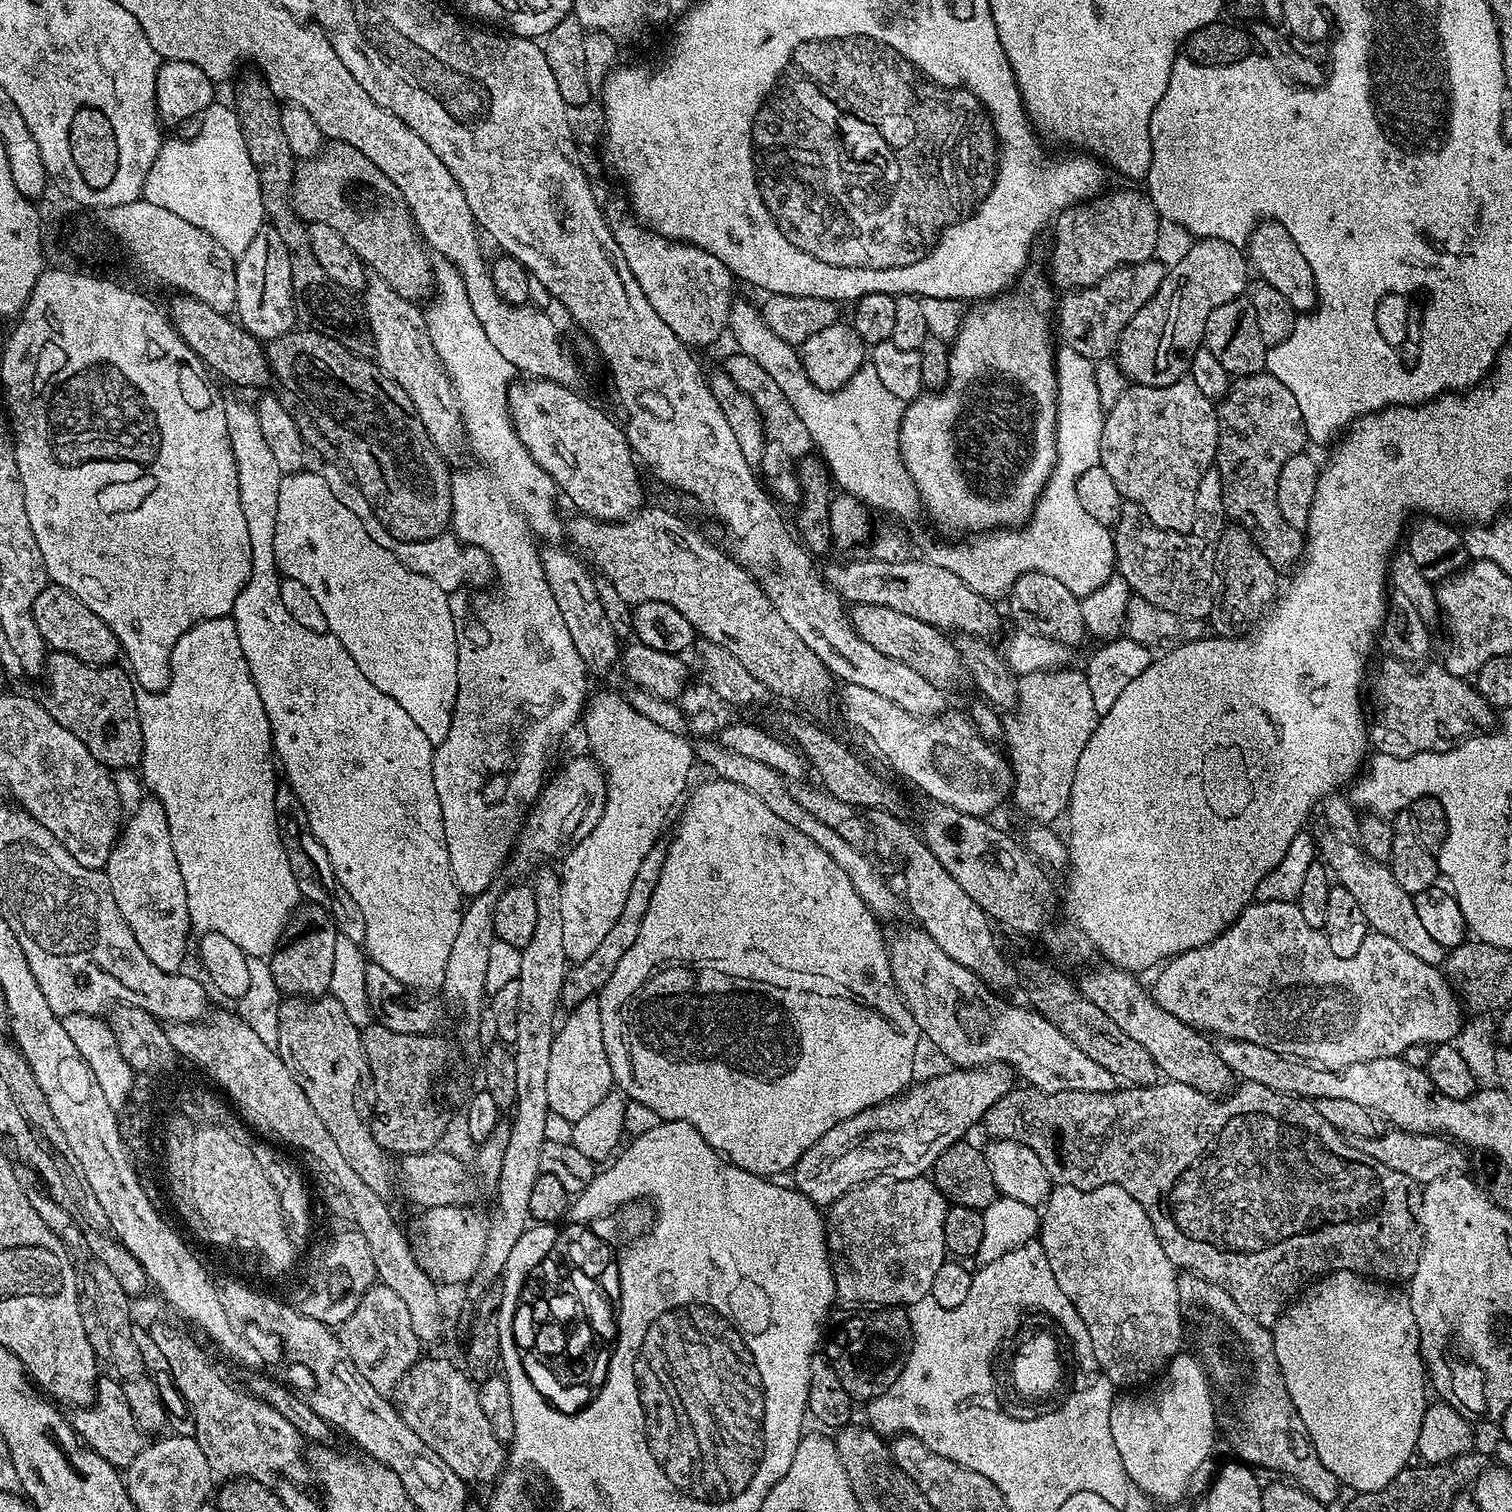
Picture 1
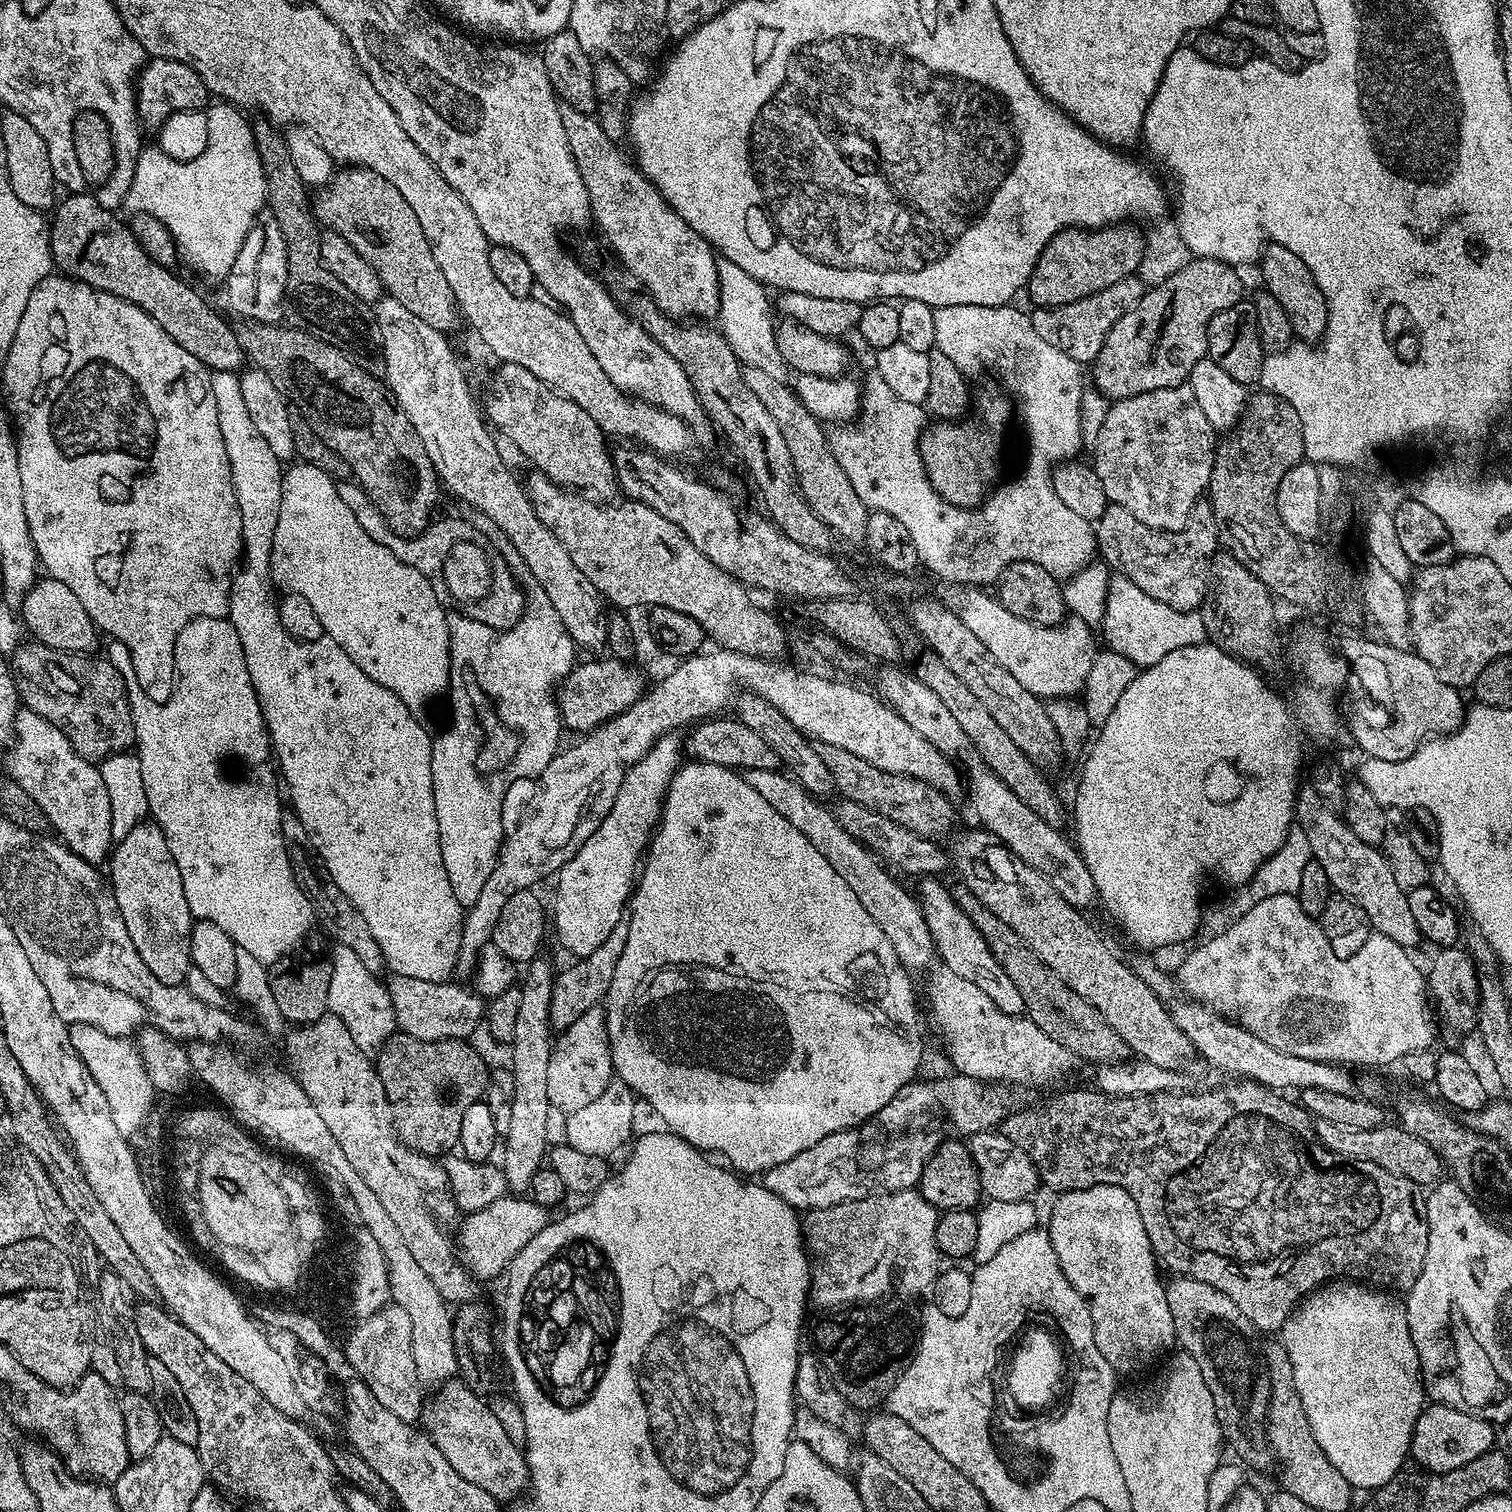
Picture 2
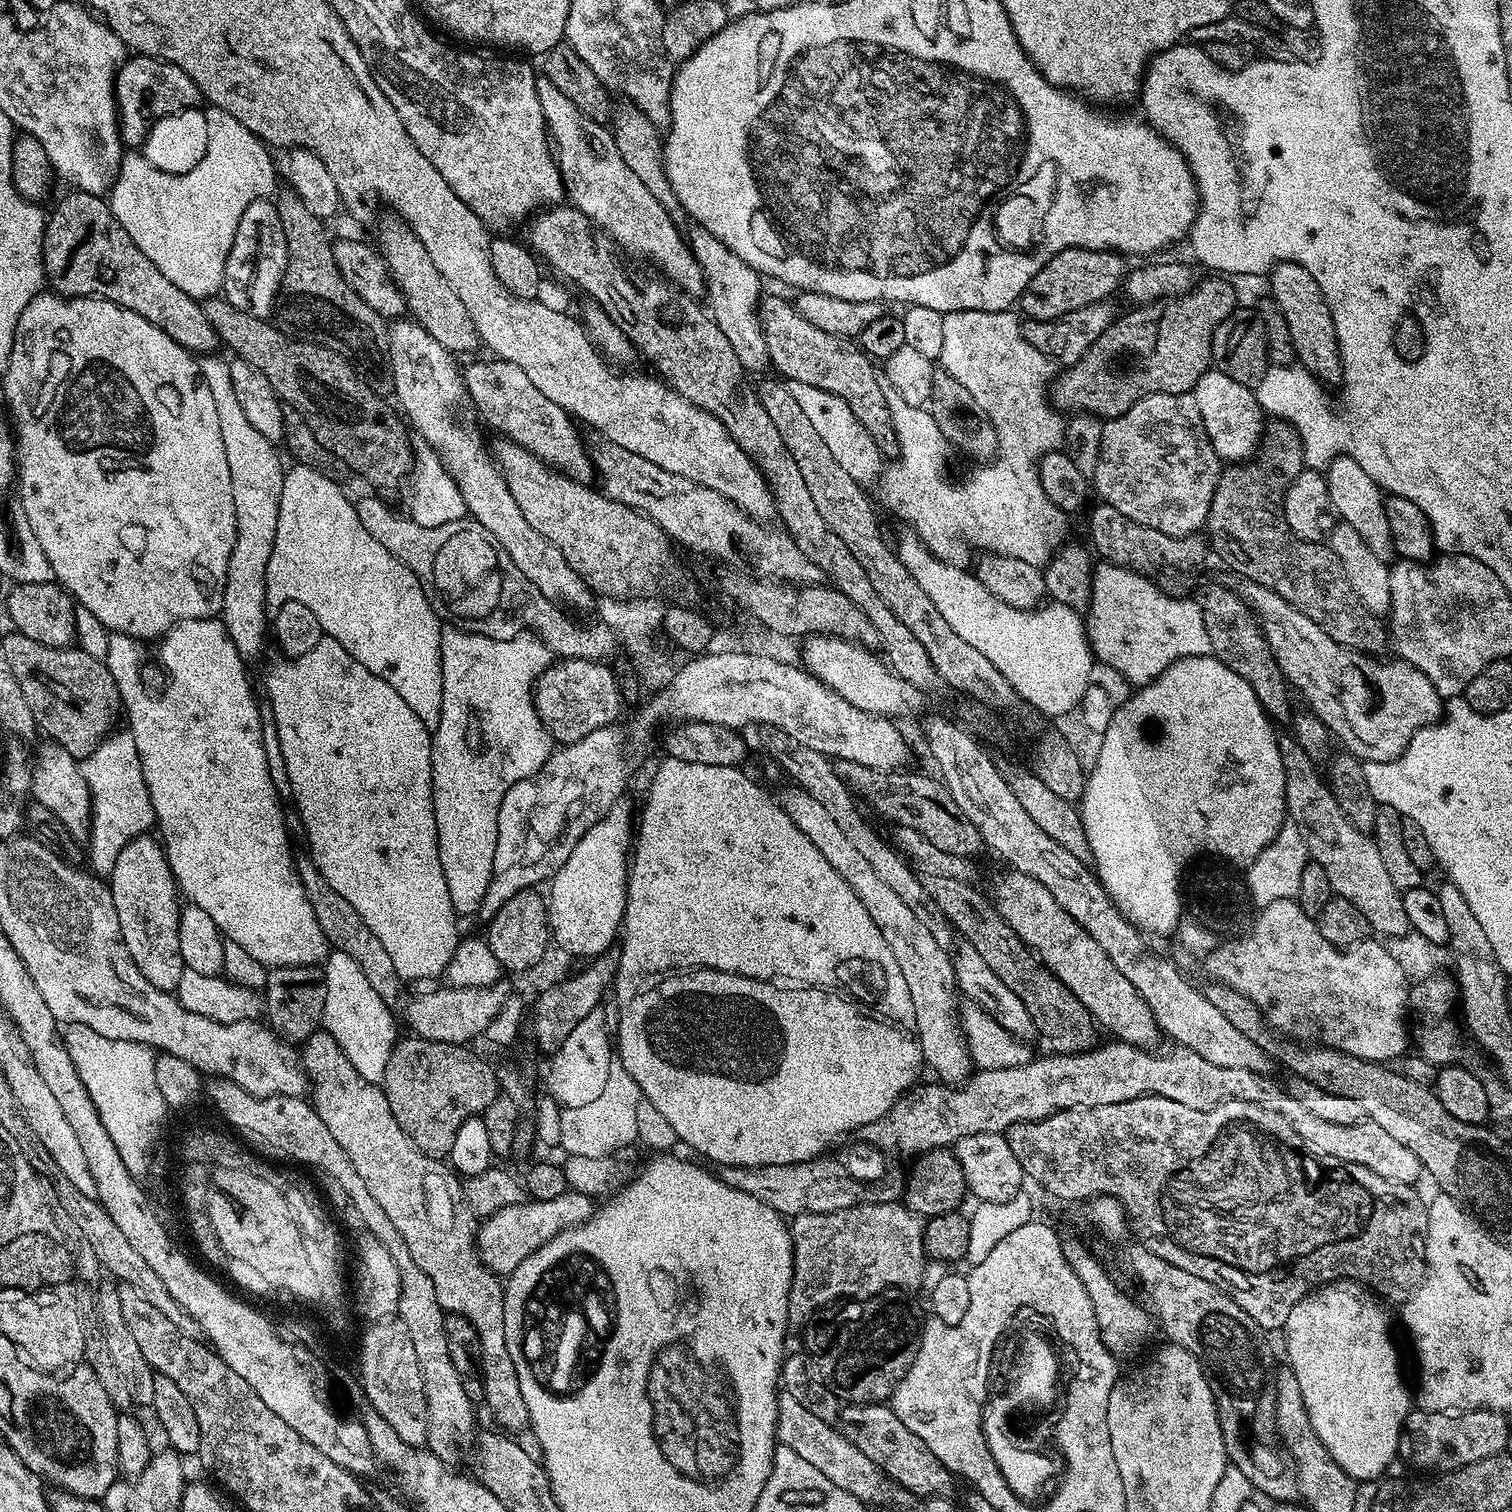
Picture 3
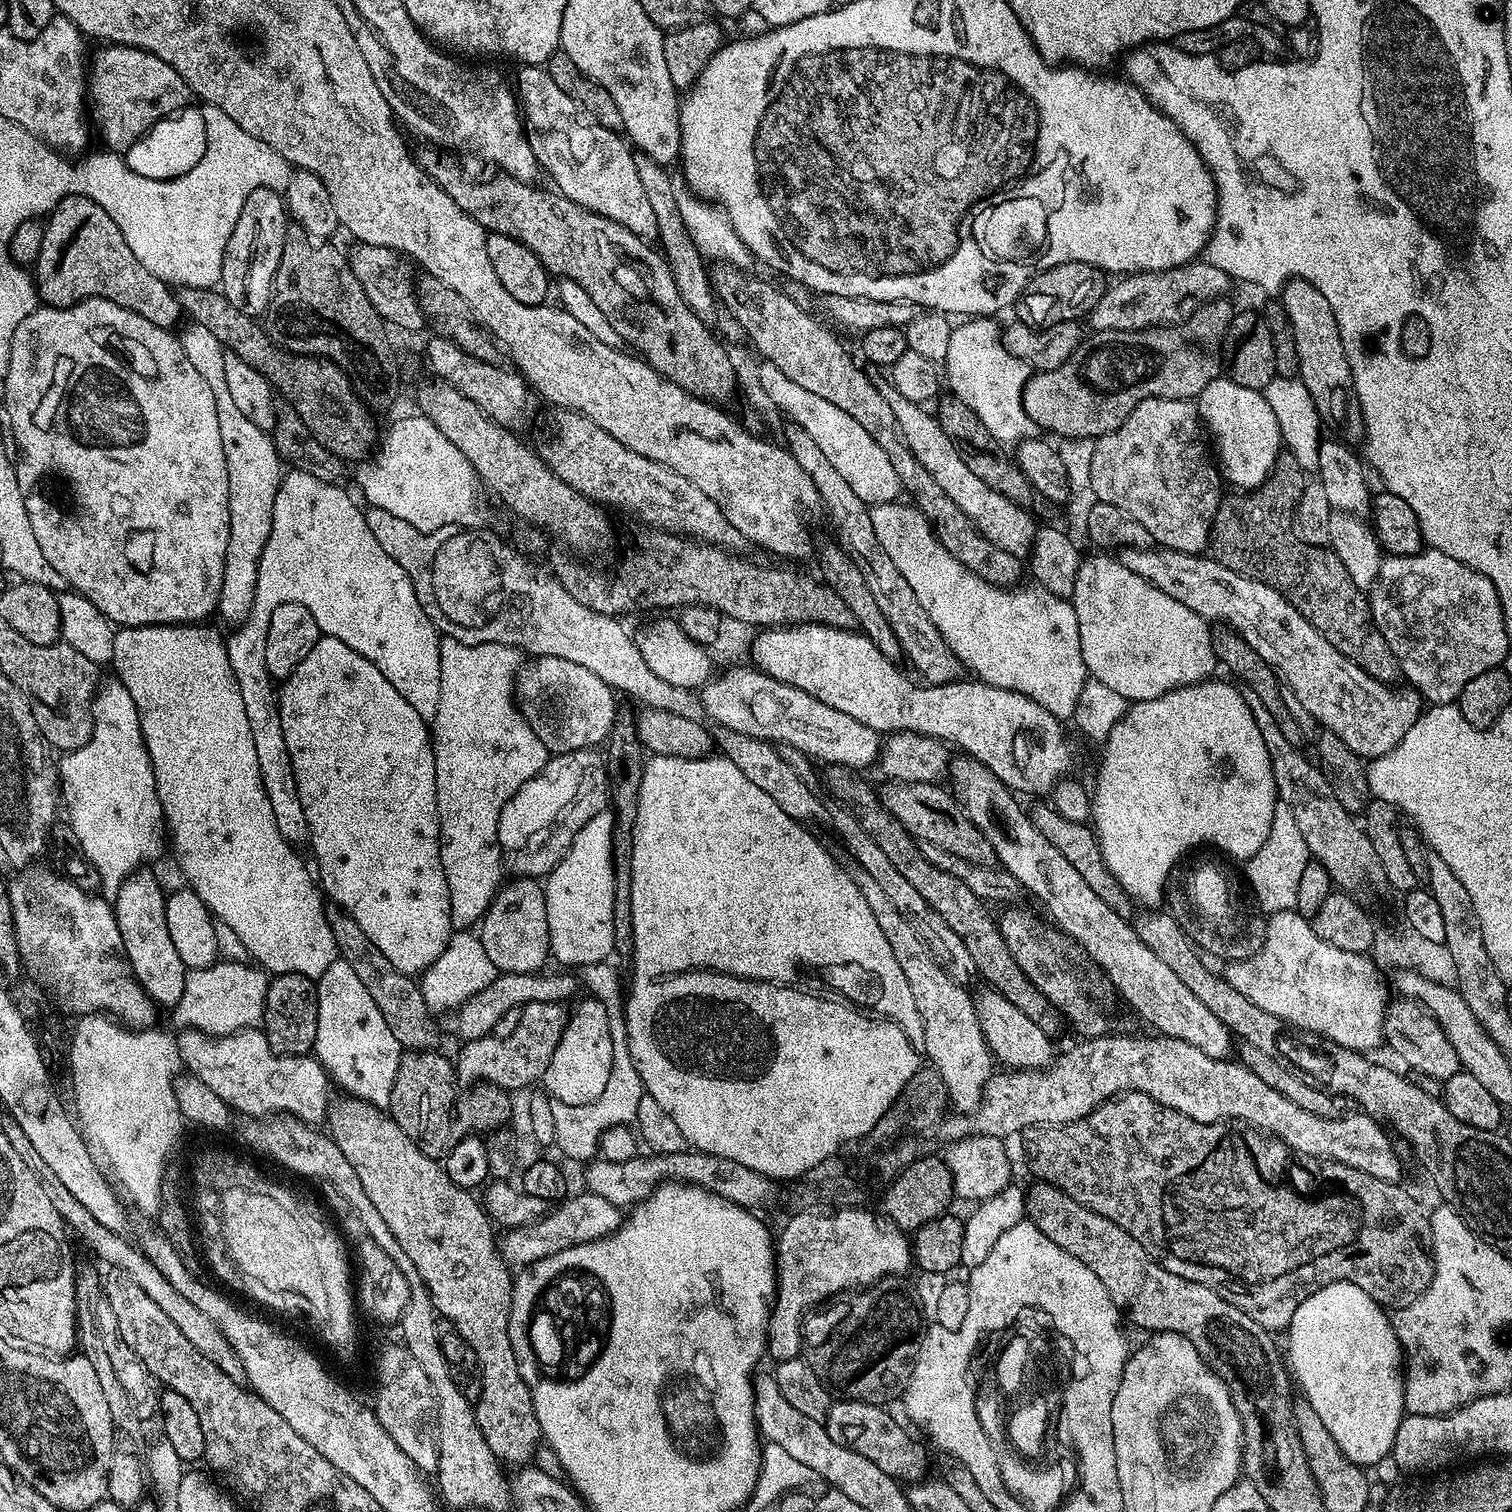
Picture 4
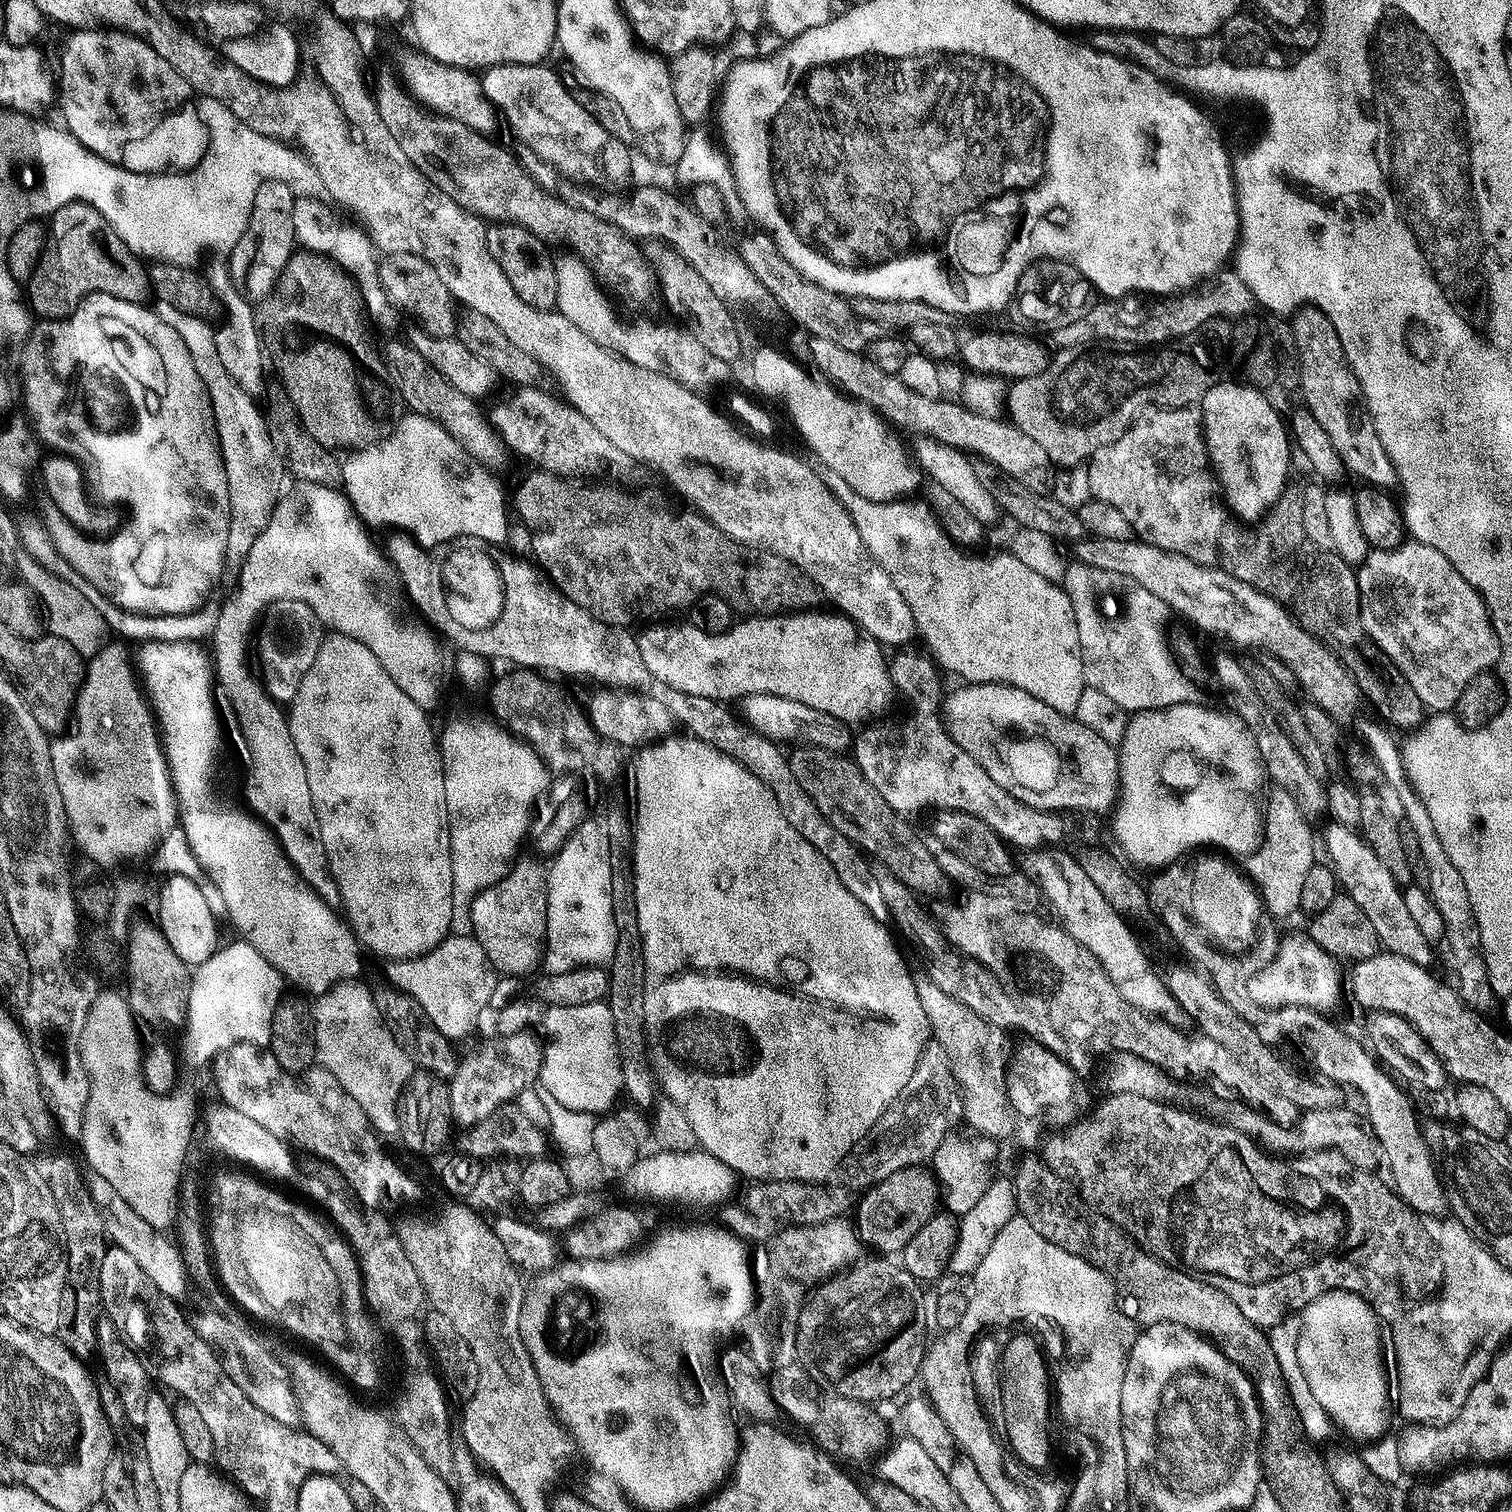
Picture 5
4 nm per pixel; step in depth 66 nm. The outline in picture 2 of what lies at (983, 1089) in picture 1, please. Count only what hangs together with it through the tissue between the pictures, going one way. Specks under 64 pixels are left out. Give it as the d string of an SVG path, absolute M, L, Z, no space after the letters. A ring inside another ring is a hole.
M856 1130L835 1132L822 1138L822 1142L814 1142L810 1150L802 1150L802 1154L794 1154L790 1162L782 1162L763 1173L764 1187L797 1210L829 1208L847 1200L858 1200L857 1189L854 1187L862 1173L862 1164L857 1157L862 1136L858 1133Z

